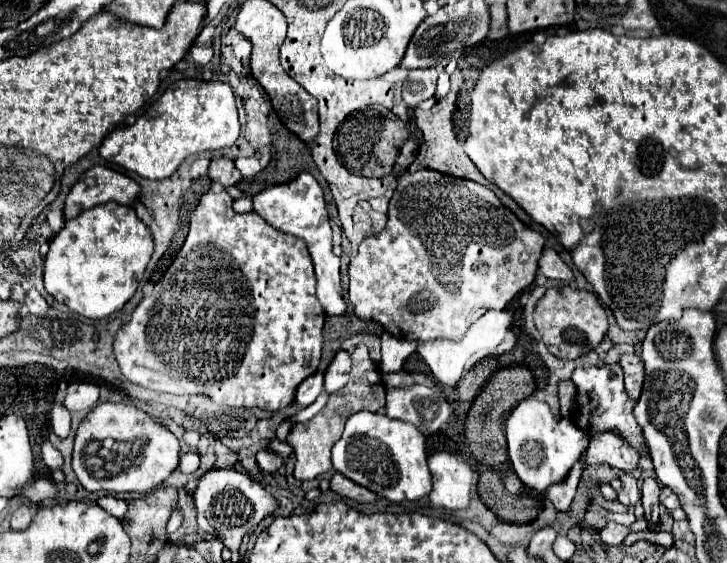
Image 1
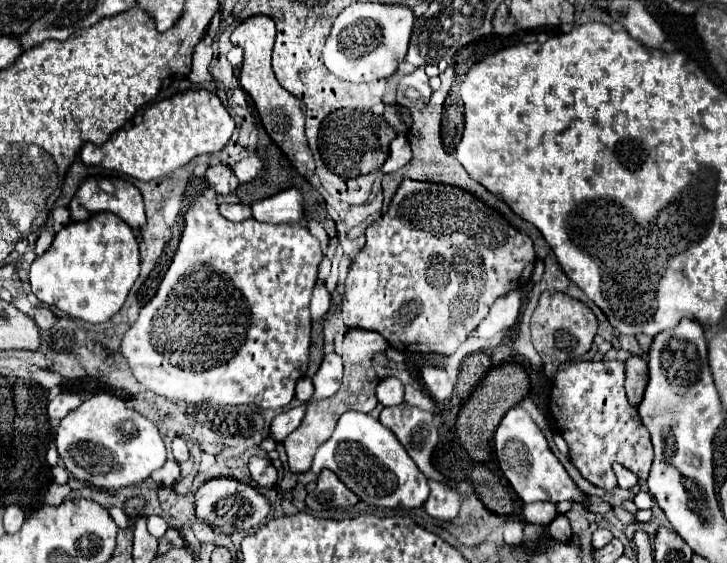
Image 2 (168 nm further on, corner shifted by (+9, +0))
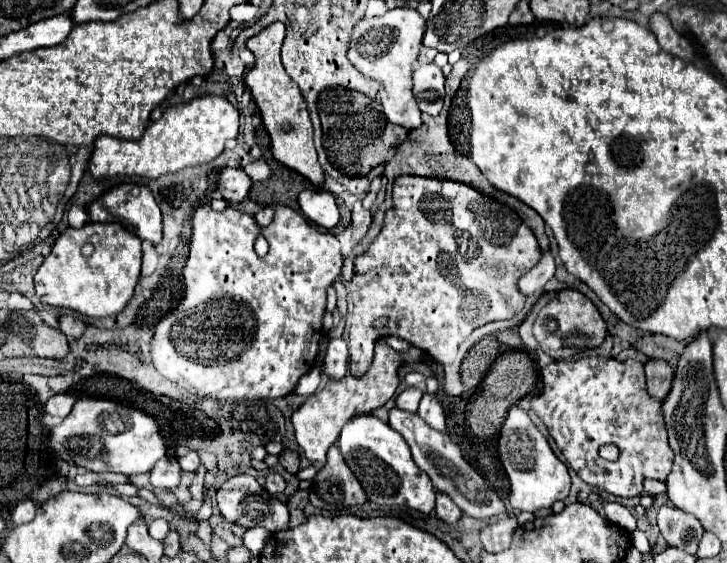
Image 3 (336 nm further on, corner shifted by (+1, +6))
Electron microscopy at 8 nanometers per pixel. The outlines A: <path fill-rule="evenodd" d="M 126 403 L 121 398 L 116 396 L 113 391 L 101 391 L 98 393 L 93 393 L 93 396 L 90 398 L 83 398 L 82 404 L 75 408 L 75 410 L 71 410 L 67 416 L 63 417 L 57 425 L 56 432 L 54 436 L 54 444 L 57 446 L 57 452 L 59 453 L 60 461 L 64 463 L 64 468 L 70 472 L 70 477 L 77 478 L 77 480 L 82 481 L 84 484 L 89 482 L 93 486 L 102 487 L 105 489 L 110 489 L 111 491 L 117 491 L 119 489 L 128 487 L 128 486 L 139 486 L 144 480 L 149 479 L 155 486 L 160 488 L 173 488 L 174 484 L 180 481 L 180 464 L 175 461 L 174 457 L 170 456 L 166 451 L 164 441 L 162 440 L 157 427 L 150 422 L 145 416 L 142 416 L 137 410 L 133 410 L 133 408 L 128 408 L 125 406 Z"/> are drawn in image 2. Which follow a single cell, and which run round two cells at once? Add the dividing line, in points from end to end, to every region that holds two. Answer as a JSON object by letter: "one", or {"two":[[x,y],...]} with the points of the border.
{"A":{"two":[[169,455],[150,475],[149,479]]}}

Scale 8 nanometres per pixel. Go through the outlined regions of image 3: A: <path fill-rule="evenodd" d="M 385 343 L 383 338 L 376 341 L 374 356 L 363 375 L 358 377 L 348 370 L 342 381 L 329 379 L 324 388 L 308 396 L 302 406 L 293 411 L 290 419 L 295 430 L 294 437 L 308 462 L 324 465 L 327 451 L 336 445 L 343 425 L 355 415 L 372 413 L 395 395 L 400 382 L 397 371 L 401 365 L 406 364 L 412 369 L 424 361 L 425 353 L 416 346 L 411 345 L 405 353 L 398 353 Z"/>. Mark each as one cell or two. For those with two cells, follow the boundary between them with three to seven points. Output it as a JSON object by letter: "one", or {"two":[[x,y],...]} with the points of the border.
{"A":"one"}

